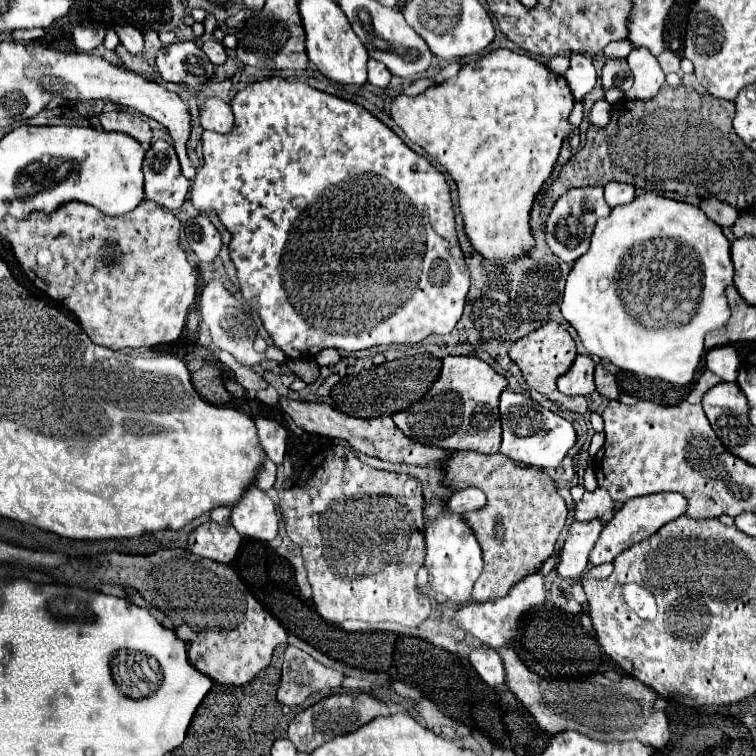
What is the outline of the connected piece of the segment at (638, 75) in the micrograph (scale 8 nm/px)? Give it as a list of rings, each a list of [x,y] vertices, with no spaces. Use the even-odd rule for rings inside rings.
[[[635,48],[627,56],[629,68],[635,74],[635,84],[629,92],[625,92],[625,98],[639,98],[647,100],[657,94],[657,90],[665,82],[665,74],[657,62],[657,58],[647,48]]]

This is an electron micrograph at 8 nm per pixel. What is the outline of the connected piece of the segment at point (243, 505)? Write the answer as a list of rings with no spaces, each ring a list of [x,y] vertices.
[[[251,486],[233,506],[231,524],[241,536],[257,540],[273,540],[277,536],[277,512],[273,500],[259,488]]]

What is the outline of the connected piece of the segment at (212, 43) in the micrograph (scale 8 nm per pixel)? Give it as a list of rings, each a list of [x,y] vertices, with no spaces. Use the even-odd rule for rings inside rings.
[[[209,38],[209,40],[205,40],[205,44],[203,44],[201,48],[205,50],[205,54],[209,56],[209,60],[211,60],[213,64],[217,64],[217,66],[225,64],[227,54],[225,54],[225,46],[223,46],[221,42],[217,42],[215,38]]]

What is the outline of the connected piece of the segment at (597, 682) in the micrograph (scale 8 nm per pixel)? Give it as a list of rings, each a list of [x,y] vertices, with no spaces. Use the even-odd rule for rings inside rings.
[[[503,646],[497,652],[501,654],[505,664],[509,690],[531,712],[543,732],[555,736],[563,730],[575,730],[601,742],[639,740],[653,748],[663,748],[669,742],[671,734],[665,712],[653,708],[659,694],[637,678],[625,676],[619,682],[613,682],[603,674],[595,674],[584,678],[549,680],[525,668],[511,646]]]

